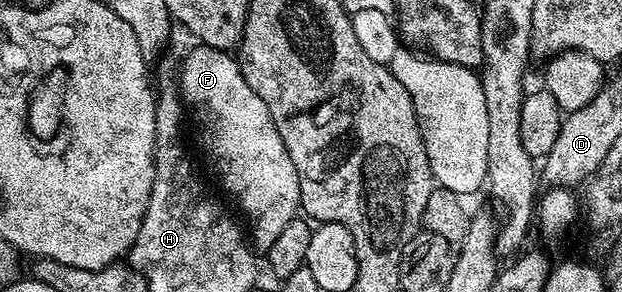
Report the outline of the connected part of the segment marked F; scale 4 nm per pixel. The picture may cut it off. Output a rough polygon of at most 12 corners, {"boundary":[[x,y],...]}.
{"boundary":[[197,45],[180,94],[268,253],[299,215],[295,165],[230,52]]}

